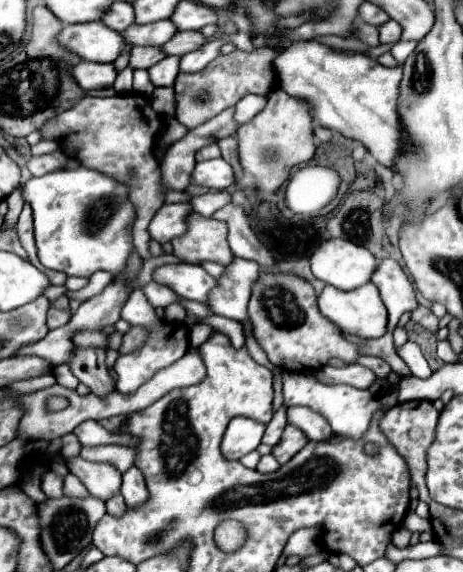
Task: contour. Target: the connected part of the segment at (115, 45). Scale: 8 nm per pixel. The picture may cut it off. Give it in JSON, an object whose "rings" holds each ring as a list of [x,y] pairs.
{"rings":[[[101,22],[65,26],[55,40],[61,48],[89,62],[113,62],[123,46],[121,34],[111,32],[111,28],[105,28]]]}

